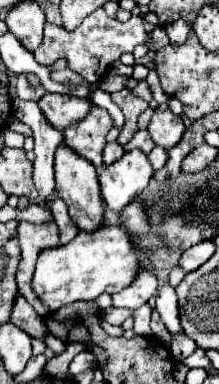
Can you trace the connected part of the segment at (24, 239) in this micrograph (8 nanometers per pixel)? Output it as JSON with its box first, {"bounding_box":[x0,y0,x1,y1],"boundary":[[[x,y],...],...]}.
{"bounding_box":[16,222,58,316],"boundary":[[[20,222],[18,224],[18,238],[20,238],[20,250],[22,250],[20,266],[18,266],[18,272],[16,272],[18,290],[20,290],[20,294],[24,294],[24,298],[34,306],[34,310],[40,316],[46,316],[48,312],[44,312],[44,308],[40,308],[40,300],[36,300],[36,296],[32,296],[30,280],[32,280],[36,256],[44,248],[58,246],[58,228],[56,228],[54,222],[50,222],[50,224]]]}

